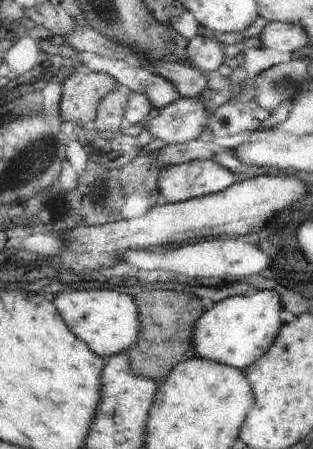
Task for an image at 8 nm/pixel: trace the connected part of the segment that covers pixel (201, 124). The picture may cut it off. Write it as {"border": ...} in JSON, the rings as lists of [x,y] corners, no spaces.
{"border":[[[181,97],[160,109],[158,116],[145,125],[155,135],[156,145],[183,144],[205,131],[209,117],[200,98]]]}

